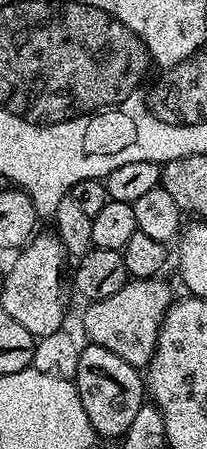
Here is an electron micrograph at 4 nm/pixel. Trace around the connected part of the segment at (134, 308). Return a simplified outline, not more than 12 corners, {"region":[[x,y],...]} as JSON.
{"region":[[163,277],[87,303],[84,334],[147,367],[174,301]]}

